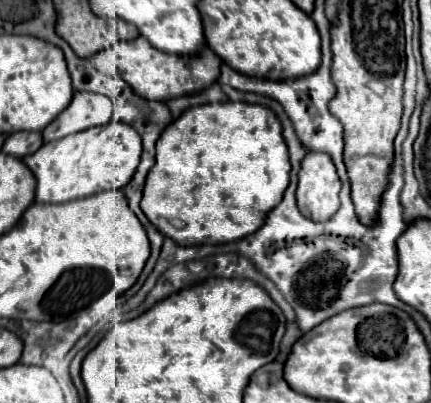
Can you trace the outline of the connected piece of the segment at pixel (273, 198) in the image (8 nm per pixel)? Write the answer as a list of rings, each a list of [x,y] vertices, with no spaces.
[[[211,103],[211,105],[203,105],[203,107],[191,107],[187,109],[177,121],[173,121],[159,137],[157,141],[157,155],[155,155],[155,165],[151,167],[149,175],[147,175],[147,183],[143,189],[143,201],[141,201],[141,211],[147,215],[147,219],[157,227],[157,231],[169,239],[173,239],[175,243],[179,243],[181,247],[193,247],[193,245],[221,245],[221,243],[231,243],[237,239],[243,239],[251,233],[255,233],[263,223],[265,217],[269,215],[269,211],[273,211],[277,207],[277,203],[281,203],[283,199],[283,191],[289,185],[289,171],[291,171],[291,163],[289,163],[289,153],[287,153],[287,145],[283,141],[281,135],[281,123],[277,121],[277,117],[273,115],[273,111],[261,107],[261,105],[247,105],[247,103]]]

